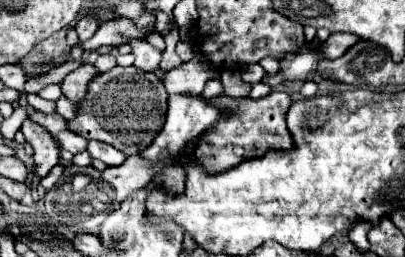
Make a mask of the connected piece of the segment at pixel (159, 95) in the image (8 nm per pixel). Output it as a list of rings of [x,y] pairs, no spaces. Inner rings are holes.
[[[116,66],[110,72],[98,74],[94,82],[90,82],[88,96],[80,102],[78,114],[74,122],[68,122],[68,128],[88,140],[94,138],[108,142],[126,156],[136,154],[146,150],[158,130],[162,130],[166,118],[166,98],[168,92],[164,90],[164,84],[152,72],[144,72],[134,66]]]

